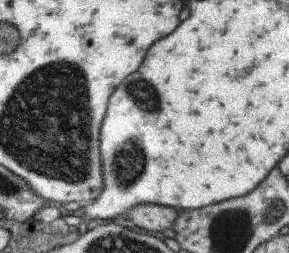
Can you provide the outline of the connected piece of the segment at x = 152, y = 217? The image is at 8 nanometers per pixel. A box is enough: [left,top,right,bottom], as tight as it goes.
[128,205,180,233]

